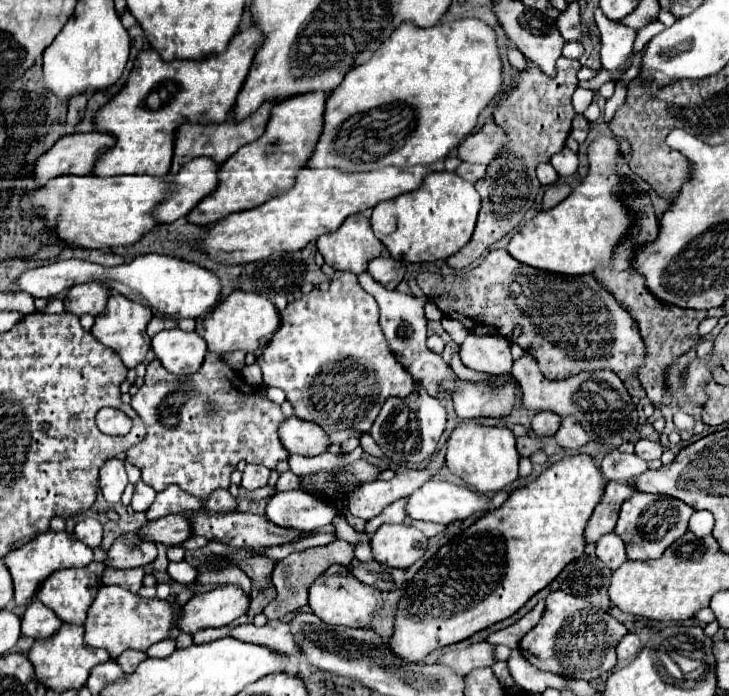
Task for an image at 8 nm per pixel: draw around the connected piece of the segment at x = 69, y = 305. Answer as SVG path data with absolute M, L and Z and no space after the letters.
M98 282L78 284L68 290L68 294L64 298L64 308L66 308L66 312L70 312L74 316L82 316L82 314L98 316L98 314L102 314L106 300L108 300L108 288L104 288L102 284L98 284Z

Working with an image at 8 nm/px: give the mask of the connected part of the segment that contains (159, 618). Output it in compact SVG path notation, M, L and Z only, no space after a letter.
M102 586L94 604L90 606L88 618L84 622L84 640L94 648L110 652L110 658L116 660L124 650L146 652L152 644L164 640L172 630L172 606L166 600L140 598L138 594L124 590L120 586Z

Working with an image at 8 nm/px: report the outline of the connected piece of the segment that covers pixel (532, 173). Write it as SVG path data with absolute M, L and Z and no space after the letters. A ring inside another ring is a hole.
M560 56L556 64L558 74L554 78L546 76L530 60L522 72L516 72L512 76L510 92L502 96L502 100L492 112L494 122L506 132L506 144L502 152L498 152L496 160L488 164L486 176L476 182L476 190L482 198L476 230L470 242L446 260L450 268L470 266L488 246L492 246L510 230L514 230L522 222L526 210L534 204L540 190L536 166L540 162L548 162L556 152L560 152L570 134L572 118L576 114L572 108L572 94L578 88L576 72L580 68L582 64L578 60L568 60Z

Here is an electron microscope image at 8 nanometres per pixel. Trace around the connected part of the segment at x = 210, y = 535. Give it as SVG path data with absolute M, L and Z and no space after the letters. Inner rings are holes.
M194 512L194 536L206 536L208 540L222 542L236 548L266 548L266 546L282 546L298 540L302 532L290 532L290 528L278 528L270 524L266 516L250 514L250 512L226 512L226 514L210 514L210 512Z

